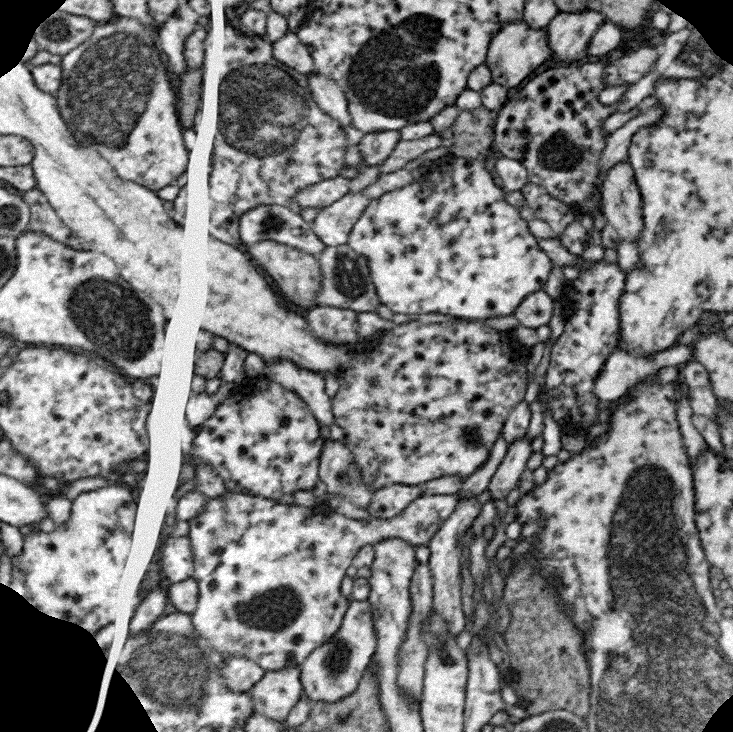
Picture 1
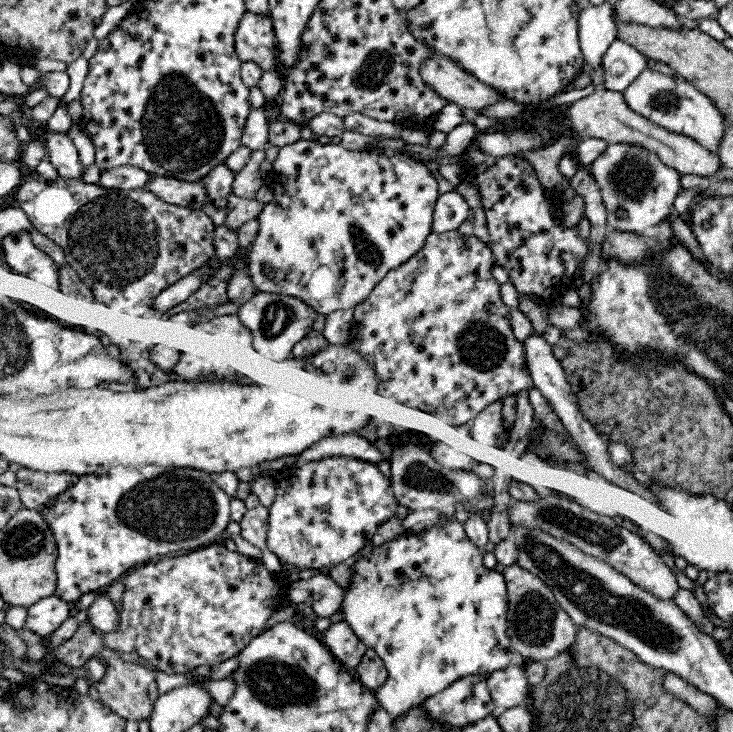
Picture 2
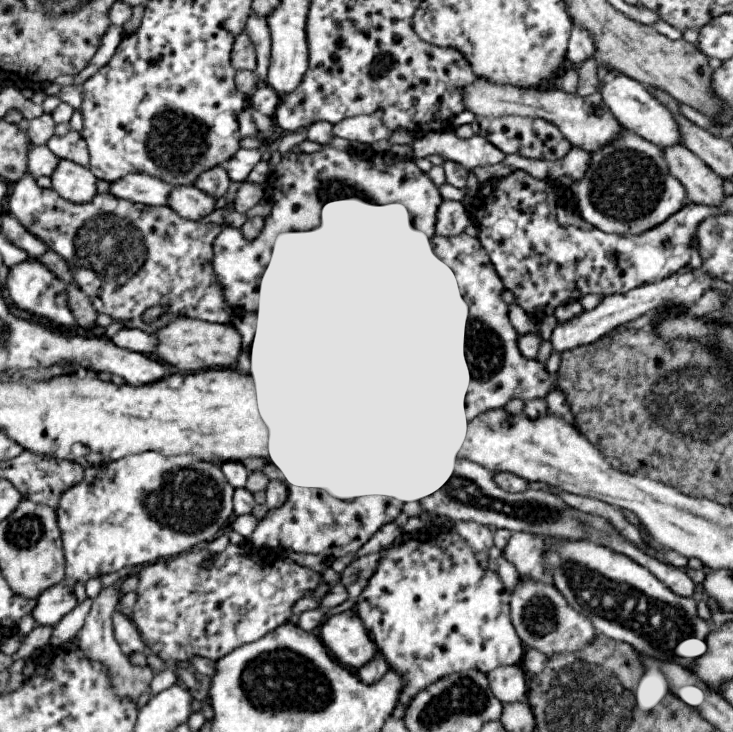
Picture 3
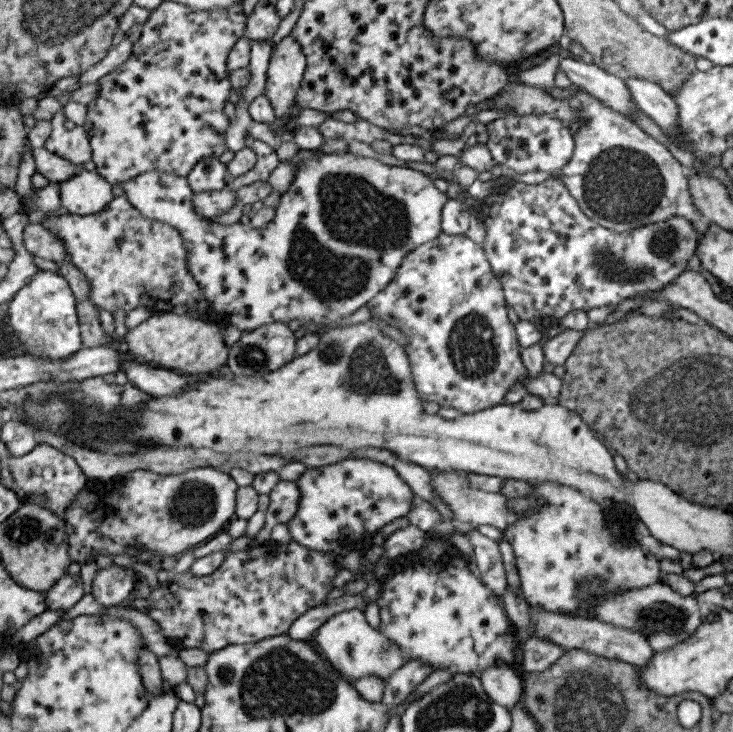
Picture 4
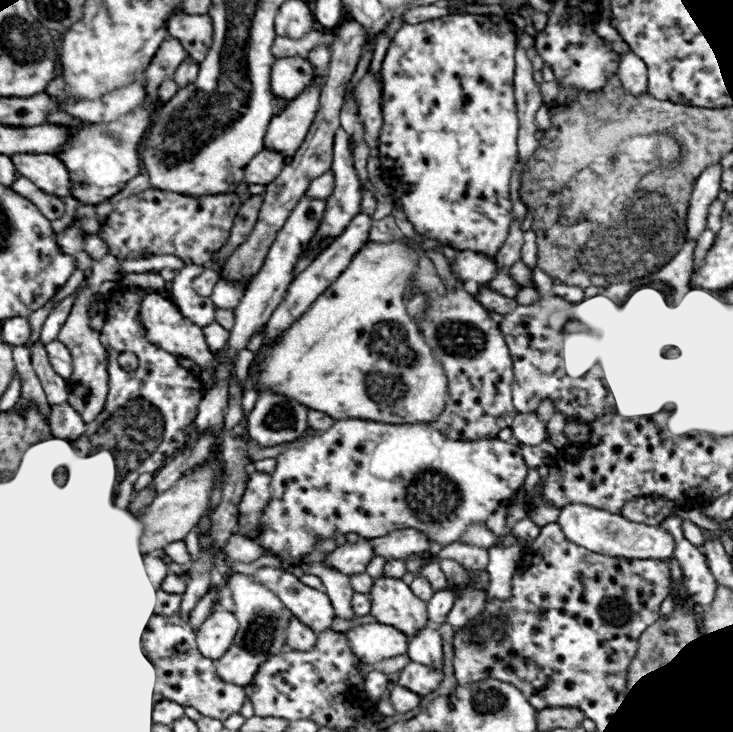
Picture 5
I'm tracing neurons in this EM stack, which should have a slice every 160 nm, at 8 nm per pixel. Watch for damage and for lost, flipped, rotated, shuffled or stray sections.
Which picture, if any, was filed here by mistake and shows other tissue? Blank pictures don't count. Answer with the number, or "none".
none

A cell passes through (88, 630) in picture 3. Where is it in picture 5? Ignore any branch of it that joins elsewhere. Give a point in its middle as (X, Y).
(54, 387)

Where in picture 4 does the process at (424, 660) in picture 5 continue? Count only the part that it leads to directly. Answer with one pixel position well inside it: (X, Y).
(262, 22)

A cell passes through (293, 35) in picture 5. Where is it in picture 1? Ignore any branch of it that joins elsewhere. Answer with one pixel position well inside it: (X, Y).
(275, 693)

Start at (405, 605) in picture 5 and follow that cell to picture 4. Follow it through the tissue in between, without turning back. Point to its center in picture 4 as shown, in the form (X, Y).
(287, 63)

